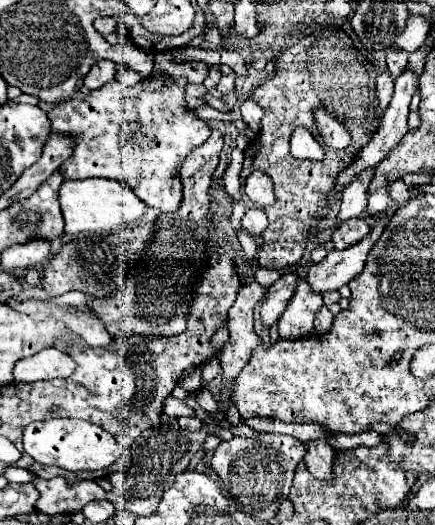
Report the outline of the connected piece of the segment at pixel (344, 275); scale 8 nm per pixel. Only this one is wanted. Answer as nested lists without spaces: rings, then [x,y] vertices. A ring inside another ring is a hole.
[[[384,218],[376,220],[372,224],[372,234],[368,234],[368,238],[362,238],[360,242],[356,242],[356,246],[350,246],[348,250],[332,250],[322,262],[312,264],[308,268],[306,278],[312,290],[318,294],[324,290],[340,290],[344,284],[356,278],[364,270],[366,256],[378,242],[386,224],[388,220]]]

